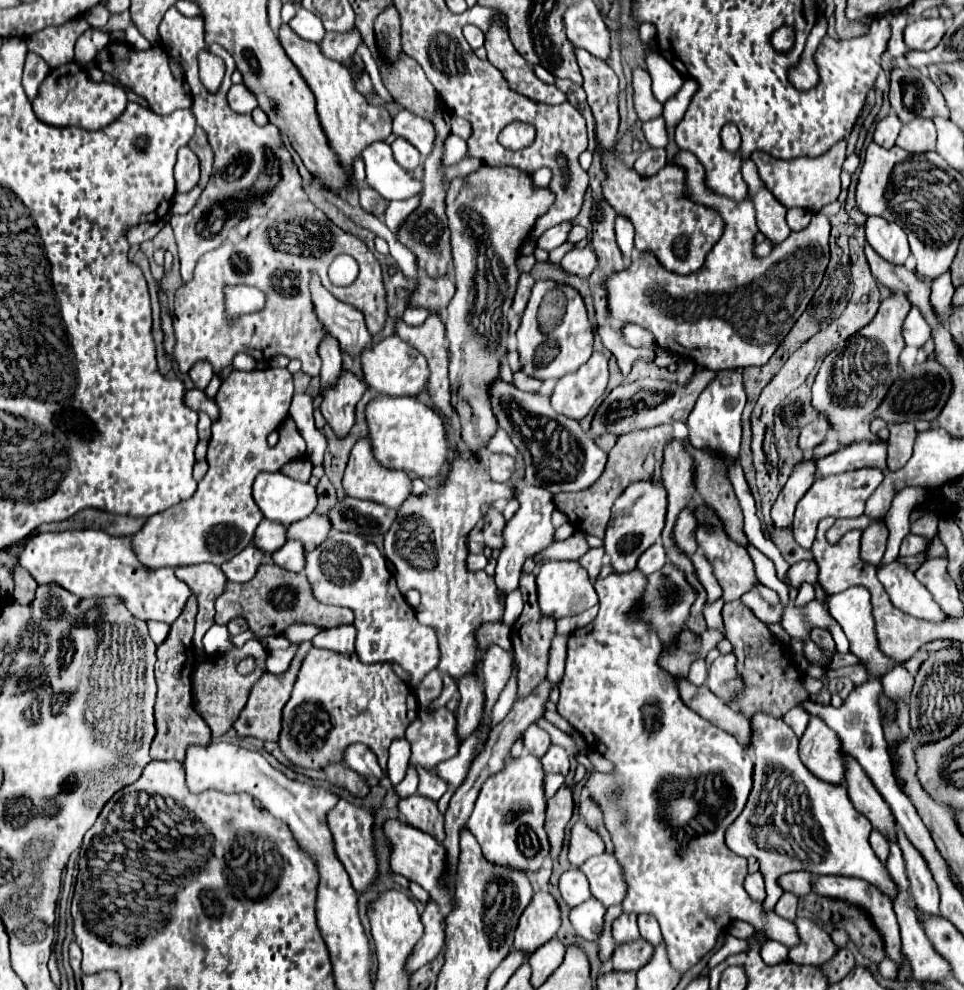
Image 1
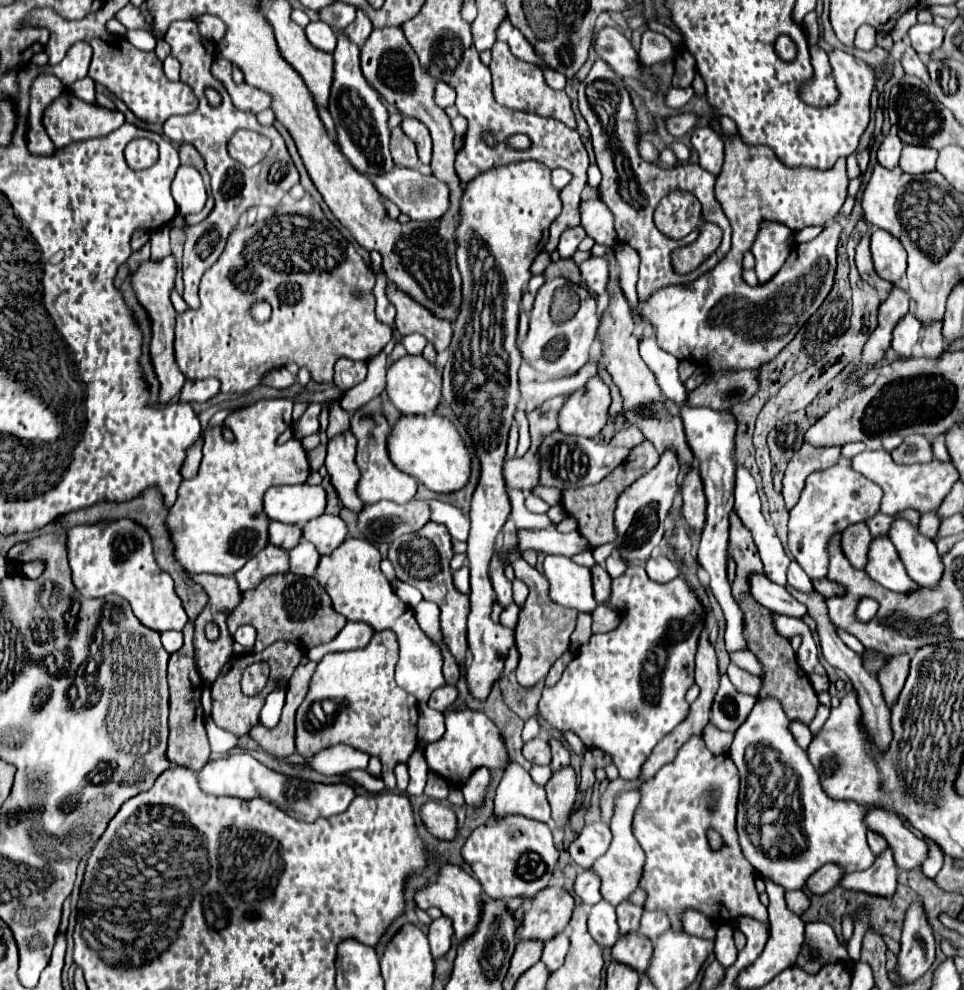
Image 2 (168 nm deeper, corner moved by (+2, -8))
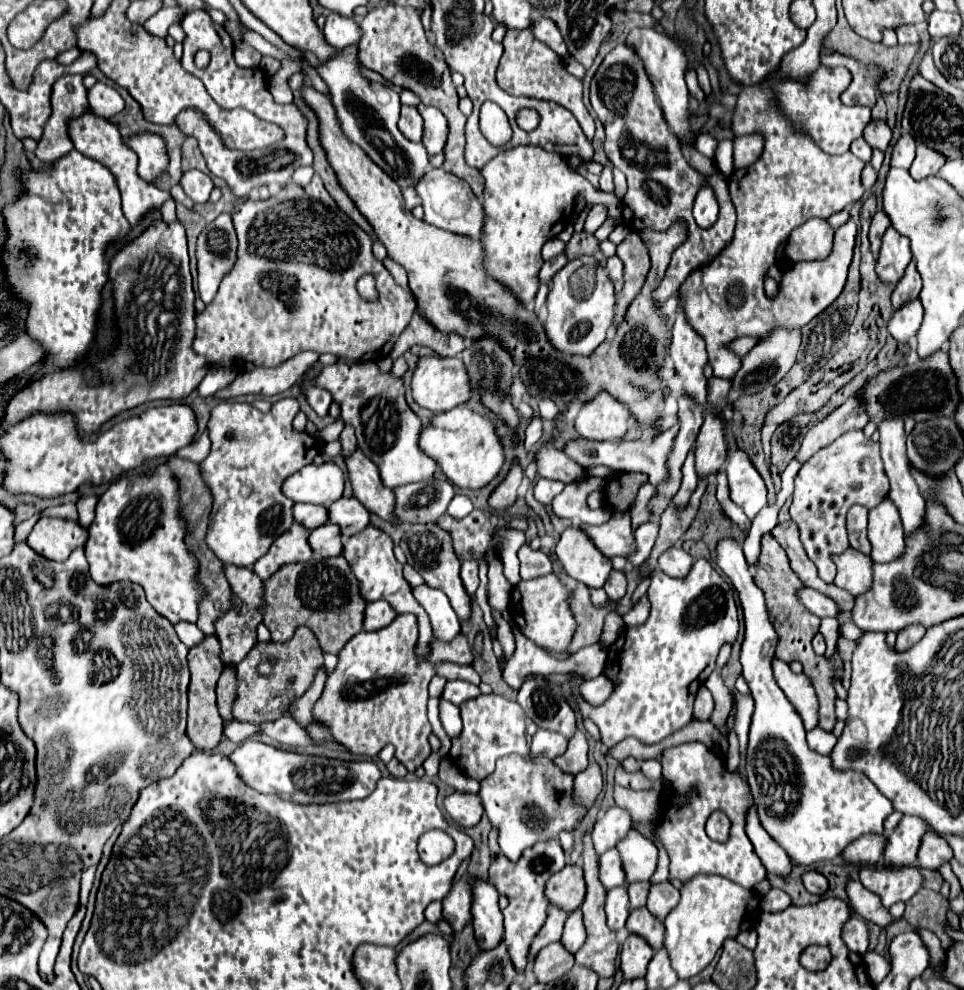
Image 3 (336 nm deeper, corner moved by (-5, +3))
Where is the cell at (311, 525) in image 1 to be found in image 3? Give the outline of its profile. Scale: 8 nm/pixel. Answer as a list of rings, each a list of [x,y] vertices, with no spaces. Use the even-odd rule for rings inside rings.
[[[339,498],[329,508],[329,522],[341,528],[341,536],[349,538],[369,524],[369,510],[355,498]]]

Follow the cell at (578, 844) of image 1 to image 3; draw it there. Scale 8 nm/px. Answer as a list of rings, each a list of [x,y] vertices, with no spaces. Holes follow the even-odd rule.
[[[613,806],[609,808],[593,826],[591,830],[591,838],[593,838],[593,846],[597,854],[603,854],[607,850],[611,850],[615,846],[615,840],[621,840],[623,836],[627,836],[629,828],[631,828],[631,816],[627,814],[627,810]]]

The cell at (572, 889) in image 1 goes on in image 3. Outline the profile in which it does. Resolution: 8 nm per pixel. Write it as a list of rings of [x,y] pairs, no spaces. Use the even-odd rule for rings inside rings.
[[[615,848],[599,856],[599,880],[605,886],[605,890],[611,890],[615,886],[623,886],[623,868],[619,864],[619,854]]]

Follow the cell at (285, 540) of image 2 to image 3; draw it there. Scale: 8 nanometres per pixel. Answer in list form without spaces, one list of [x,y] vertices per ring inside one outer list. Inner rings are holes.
[[[295,504],[293,518],[297,524],[305,526],[307,530],[315,530],[327,522],[327,508],[317,504]]]

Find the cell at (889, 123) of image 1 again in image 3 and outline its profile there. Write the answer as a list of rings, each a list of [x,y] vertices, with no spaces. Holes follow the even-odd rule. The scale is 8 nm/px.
[[[903,134],[891,152],[891,166],[899,166],[899,168],[909,168],[911,160],[915,158],[915,140],[911,134]]]

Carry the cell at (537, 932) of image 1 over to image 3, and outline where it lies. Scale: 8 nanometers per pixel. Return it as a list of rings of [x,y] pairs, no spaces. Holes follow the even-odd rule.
[[[565,866],[561,872],[553,874],[547,880],[545,896],[551,904],[559,906],[567,914],[579,908],[585,896],[585,880],[583,880],[583,868],[581,866]]]

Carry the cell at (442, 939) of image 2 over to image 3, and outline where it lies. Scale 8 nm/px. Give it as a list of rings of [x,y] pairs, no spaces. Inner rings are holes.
[[[461,880],[443,898],[443,918],[451,924],[455,932],[459,932],[471,920],[469,910],[471,910],[471,884],[469,880]]]

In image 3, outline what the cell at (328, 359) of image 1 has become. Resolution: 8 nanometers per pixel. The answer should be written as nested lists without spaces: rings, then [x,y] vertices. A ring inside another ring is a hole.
[[[345,424],[339,440],[341,440],[341,446],[343,446],[343,456],[349,456],[355,450],[355,444],[357,444],[355,434],[353,434],[353,428],[349,424]]]

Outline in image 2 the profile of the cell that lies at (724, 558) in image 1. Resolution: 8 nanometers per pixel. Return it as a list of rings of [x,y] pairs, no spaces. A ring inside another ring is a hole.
[[[752,575],[750,579],[750,593],[756,597],[756,601],[764,607],[768,607],[774,613],[804,619],[806,605],[796,601],[784,587],[772,583],[764,575]]]

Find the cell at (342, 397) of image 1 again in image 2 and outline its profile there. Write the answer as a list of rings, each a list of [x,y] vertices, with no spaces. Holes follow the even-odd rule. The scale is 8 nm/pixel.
[[[346,431],[328,443],[326,469],[332,477],[332,485],[338,491],[342,505],[354,513],[360,513],[364,509],[364,503],[356,495],[360,469],[356,467],[354,455],[356,455],[356,439],[352,437],[350,431]]]

